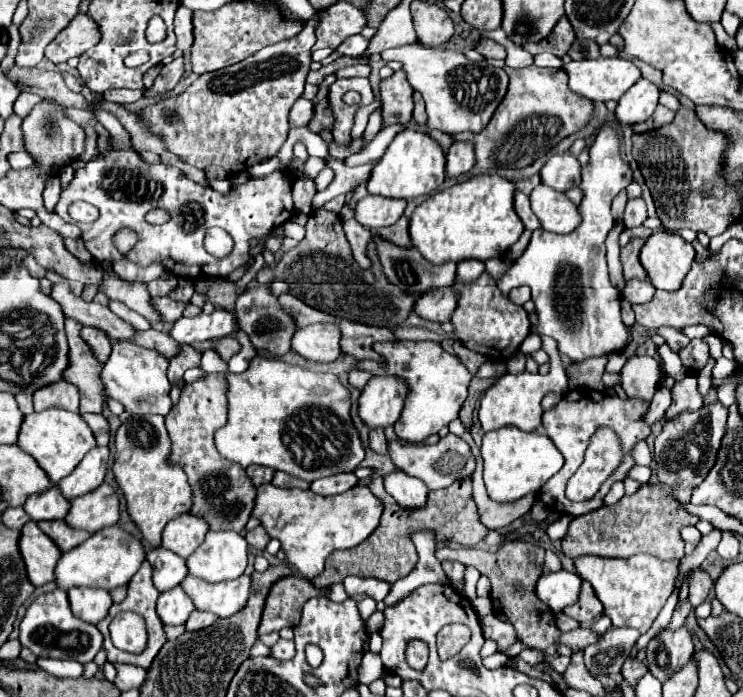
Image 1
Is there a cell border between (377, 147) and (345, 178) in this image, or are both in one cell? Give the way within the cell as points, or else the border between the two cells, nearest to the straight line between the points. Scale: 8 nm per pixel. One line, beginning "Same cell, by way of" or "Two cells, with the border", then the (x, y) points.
Two cells, with the border (344, 161), (344, 164), (349, 167), (364, 165), (370, 162), (375, 163)

